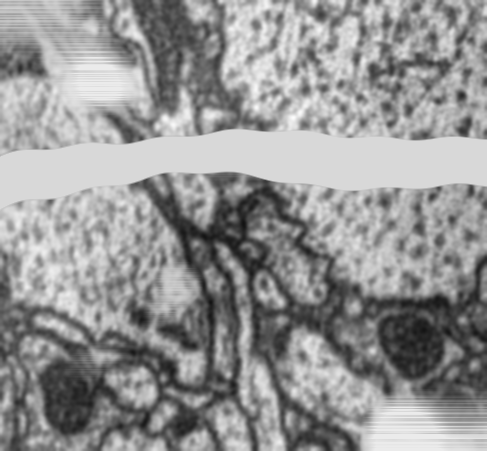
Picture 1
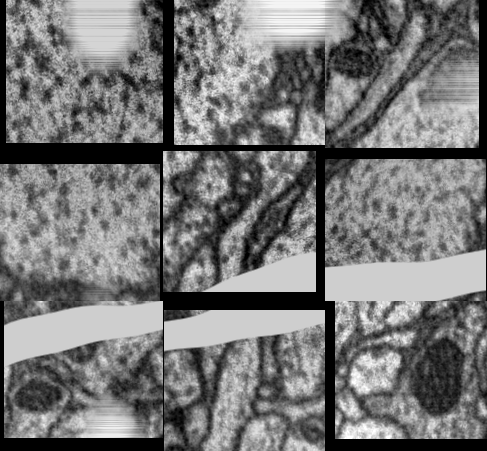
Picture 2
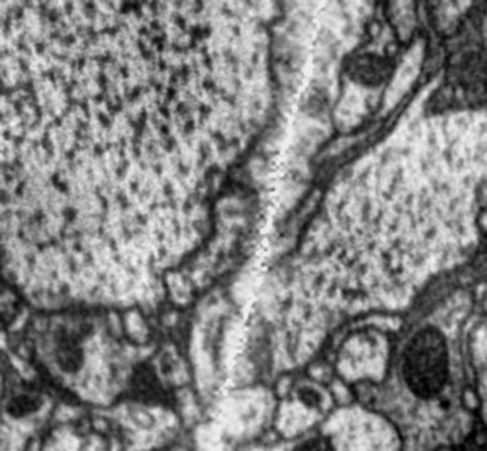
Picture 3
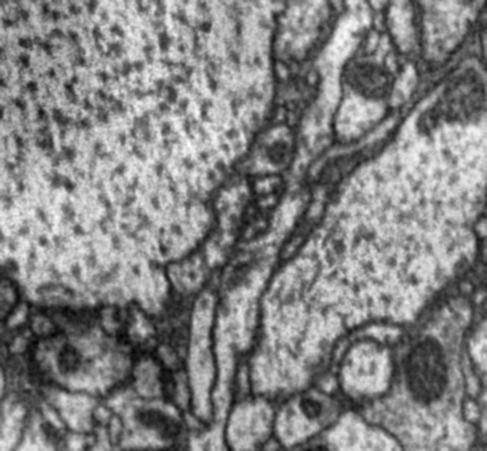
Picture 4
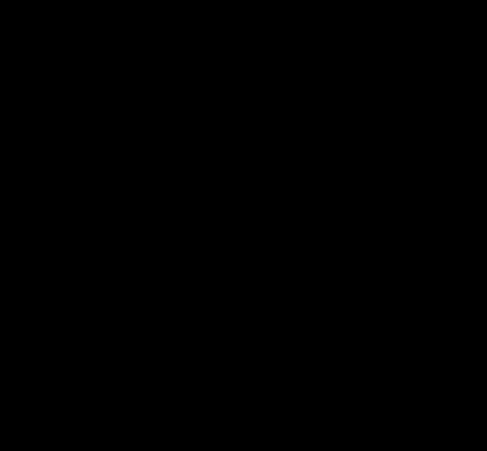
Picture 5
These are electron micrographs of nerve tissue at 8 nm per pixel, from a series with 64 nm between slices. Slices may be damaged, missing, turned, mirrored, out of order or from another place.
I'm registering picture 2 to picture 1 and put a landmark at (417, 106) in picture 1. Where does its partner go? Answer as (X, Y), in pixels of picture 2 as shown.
(68, 96)

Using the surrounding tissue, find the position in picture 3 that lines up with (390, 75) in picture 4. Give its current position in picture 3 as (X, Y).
(391, 67)

